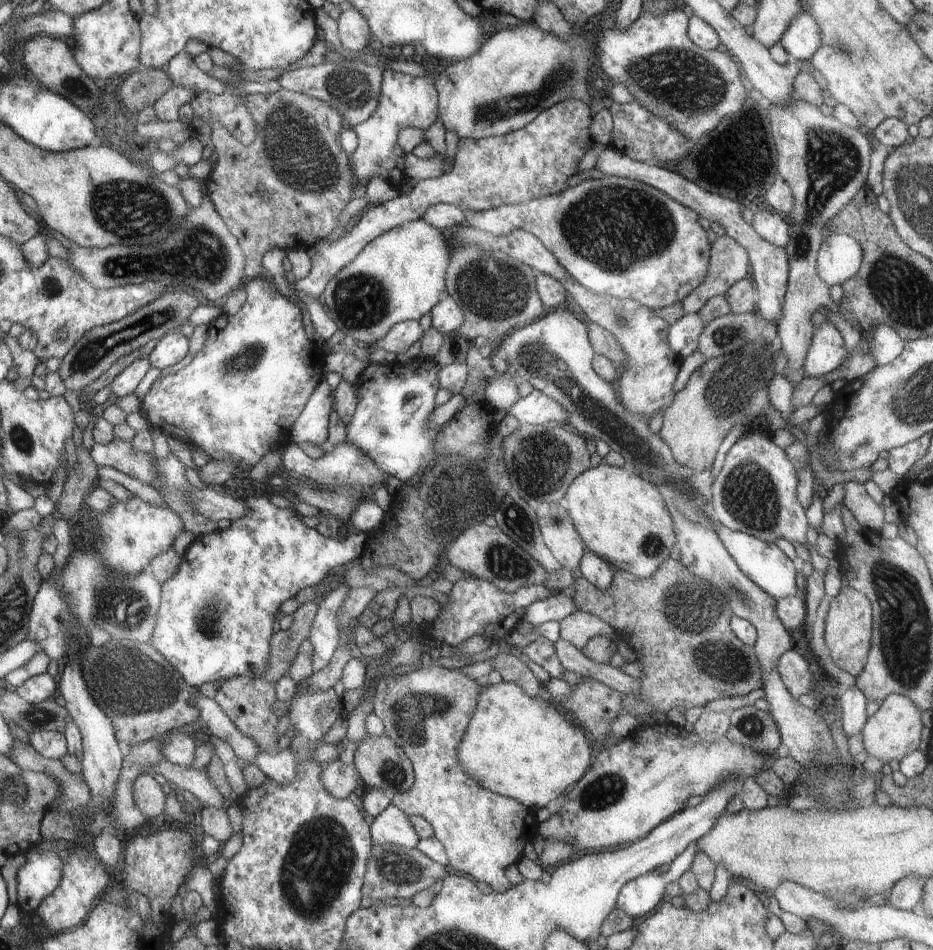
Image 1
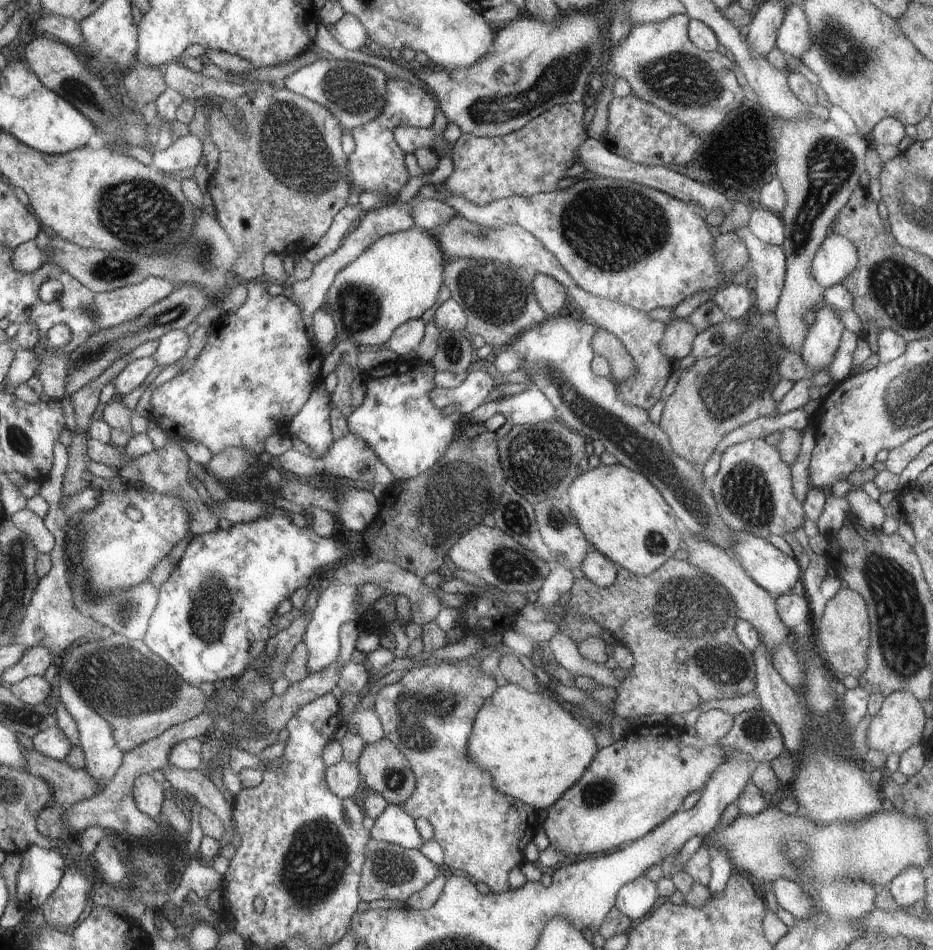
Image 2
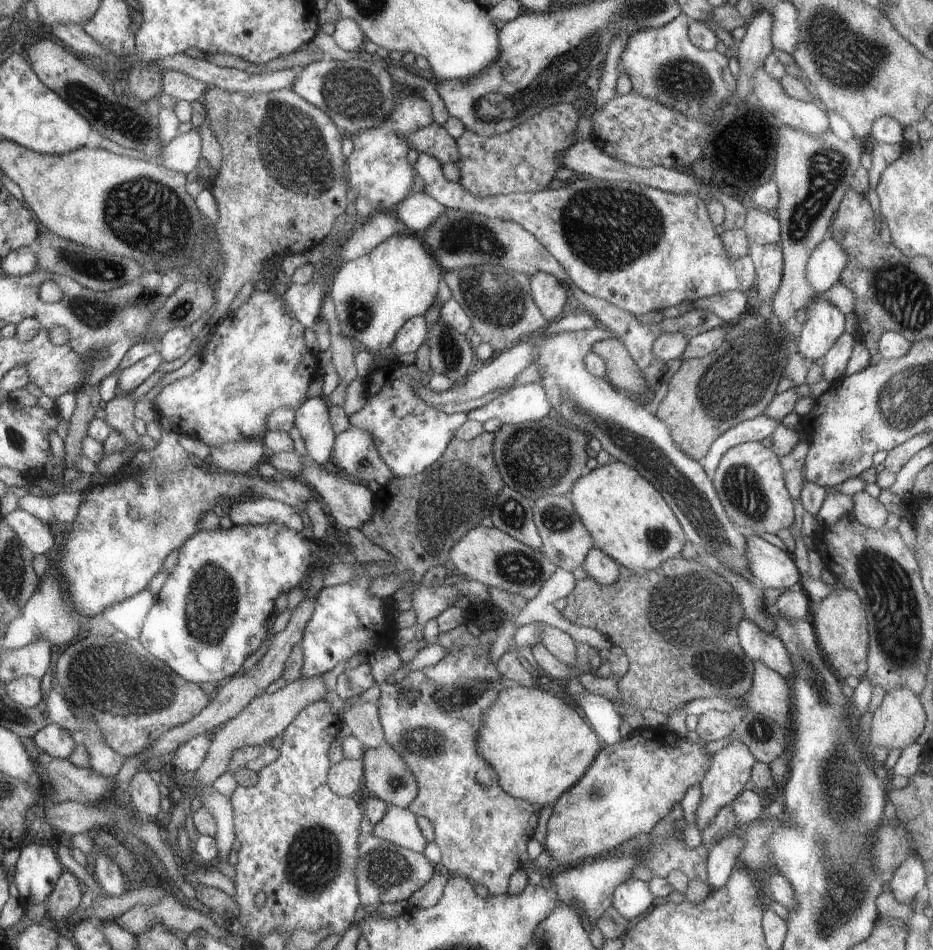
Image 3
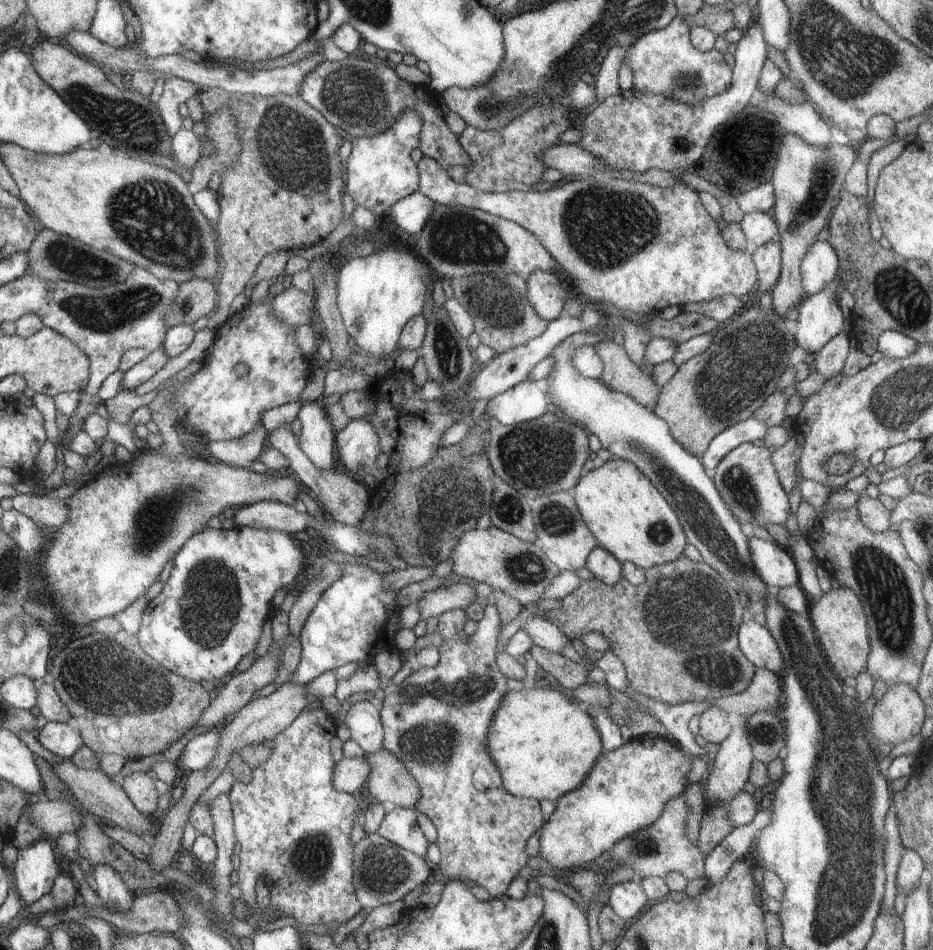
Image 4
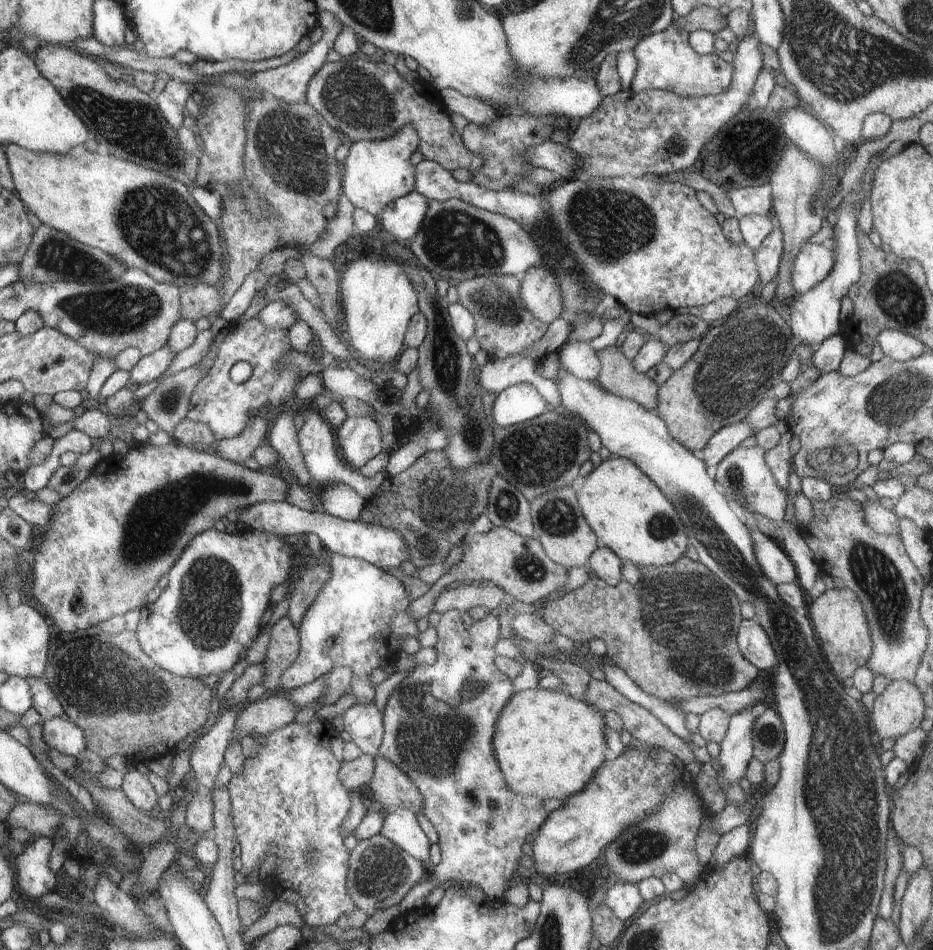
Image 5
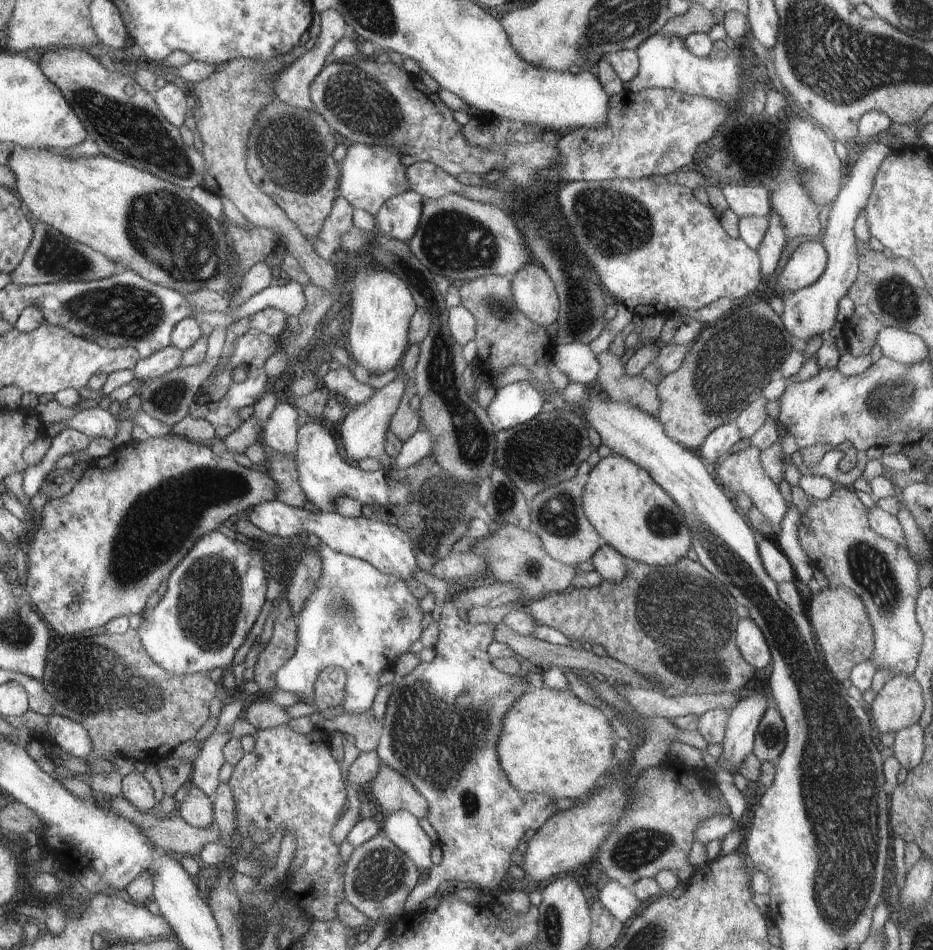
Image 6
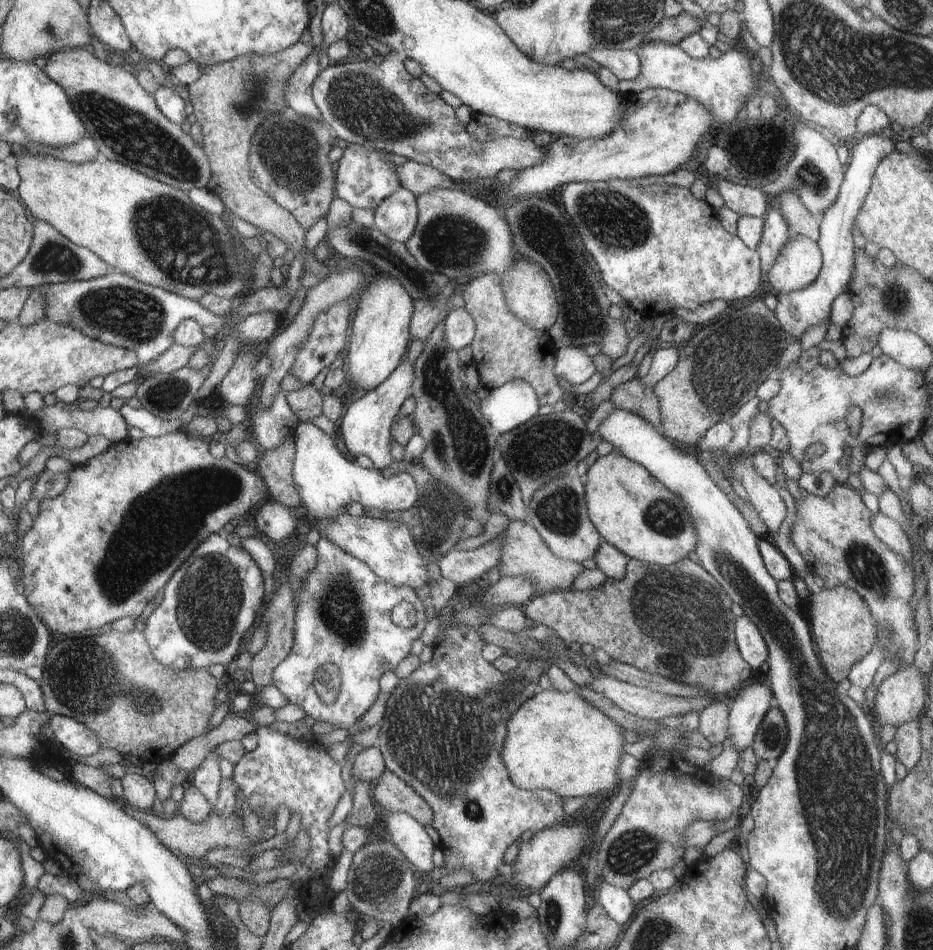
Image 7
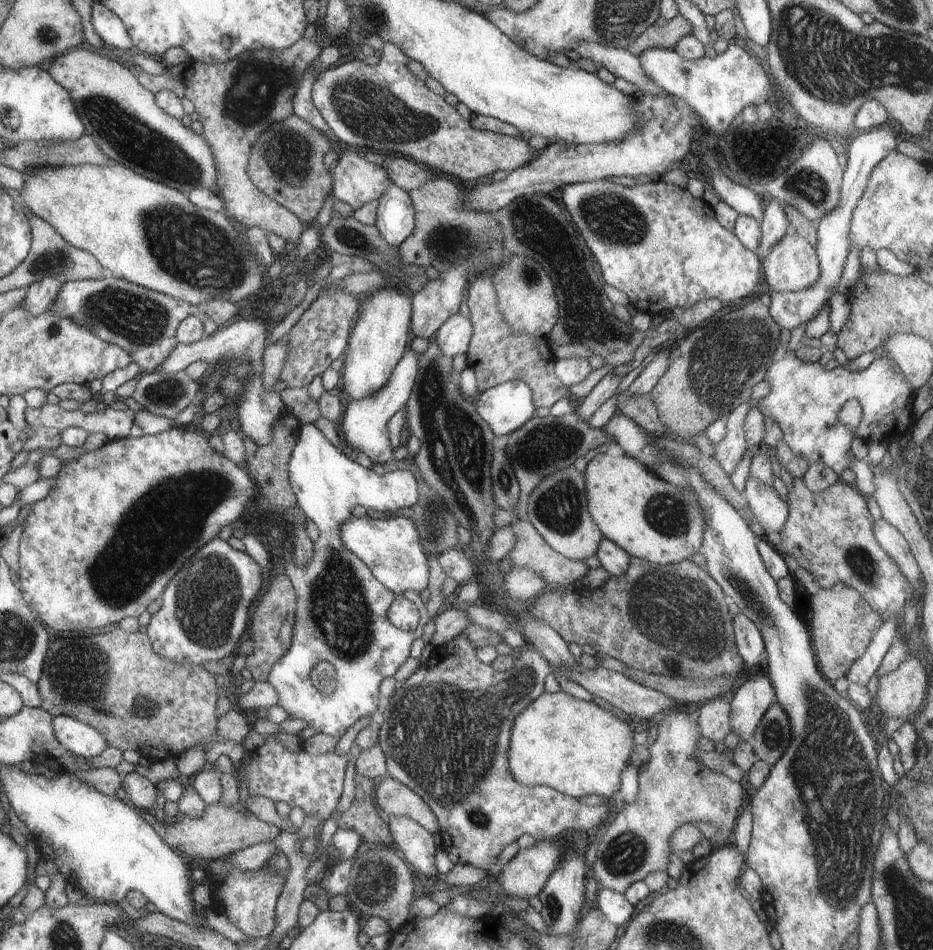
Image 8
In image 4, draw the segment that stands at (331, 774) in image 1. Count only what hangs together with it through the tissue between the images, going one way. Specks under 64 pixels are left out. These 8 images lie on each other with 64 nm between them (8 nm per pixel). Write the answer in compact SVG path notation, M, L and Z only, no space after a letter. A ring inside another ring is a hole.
M344 757L336 763L333 784L337 791L359 794L368 780L371 766L364 757Z

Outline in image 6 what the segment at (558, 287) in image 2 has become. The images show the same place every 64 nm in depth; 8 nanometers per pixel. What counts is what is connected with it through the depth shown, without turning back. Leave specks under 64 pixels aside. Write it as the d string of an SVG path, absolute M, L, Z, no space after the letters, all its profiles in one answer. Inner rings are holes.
M530 262L510 277L517 308L545 329L559 317L560 301L554 281L538 262Z

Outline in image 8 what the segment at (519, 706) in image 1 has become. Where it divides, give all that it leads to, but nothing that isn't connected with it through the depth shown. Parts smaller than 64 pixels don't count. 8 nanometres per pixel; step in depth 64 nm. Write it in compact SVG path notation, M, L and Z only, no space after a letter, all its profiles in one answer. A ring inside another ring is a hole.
M561 689L555 693L544 692L515 718L514 726L511 728L508 764L512 776L521 785L529 787L544 785L573 799L579 799L587 794L600 794L608 800L619 792L622 772L630 763L628 756L633 746L632 730L624 722L624 718L618 720L596 703L574 698Z

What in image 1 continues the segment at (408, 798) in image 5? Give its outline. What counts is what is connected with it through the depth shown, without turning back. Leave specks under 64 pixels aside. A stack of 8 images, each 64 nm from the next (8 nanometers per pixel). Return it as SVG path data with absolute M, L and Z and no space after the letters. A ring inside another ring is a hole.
M385 735L368 740L364 739L359 743L353 766L364 784L367 784L371 789L378 788L390 799L394 798L396 794L408 792L414 786L414 766L411 764L411 760L408 760L408 756L404 754L403 749L394 741Z

